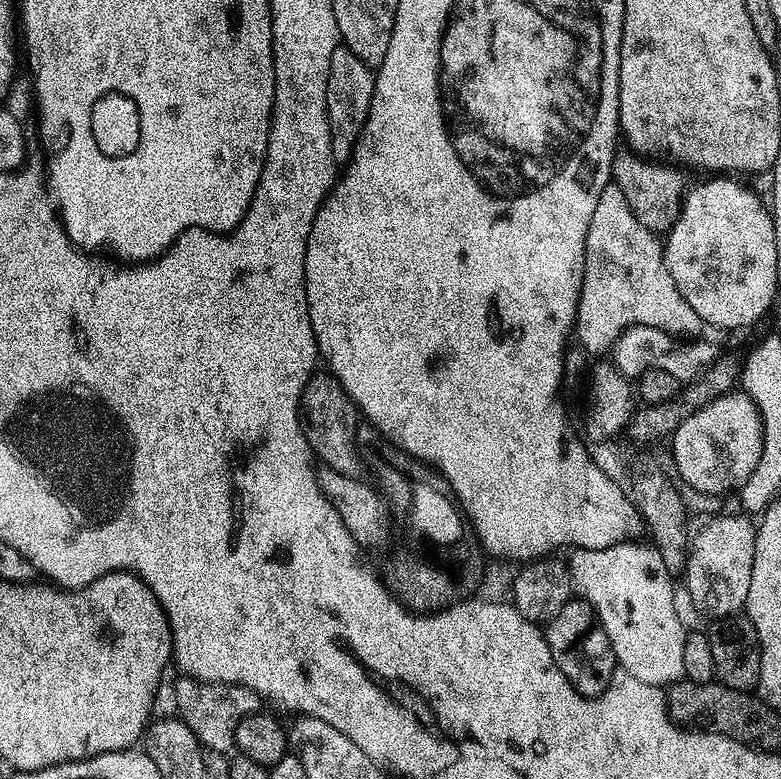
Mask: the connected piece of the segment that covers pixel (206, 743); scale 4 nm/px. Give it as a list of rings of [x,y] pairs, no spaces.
[[[184,676],[176,684],[176,708],[179,719],[183,720],[186,726],[190,726],[190,730],[198,738],[201,749],[209,753],[231,753],[236,747],[238,722],[261,711],[262,701],[258,693],[246,686],[213,684],[204,678],[195,680],[192,676]]]

